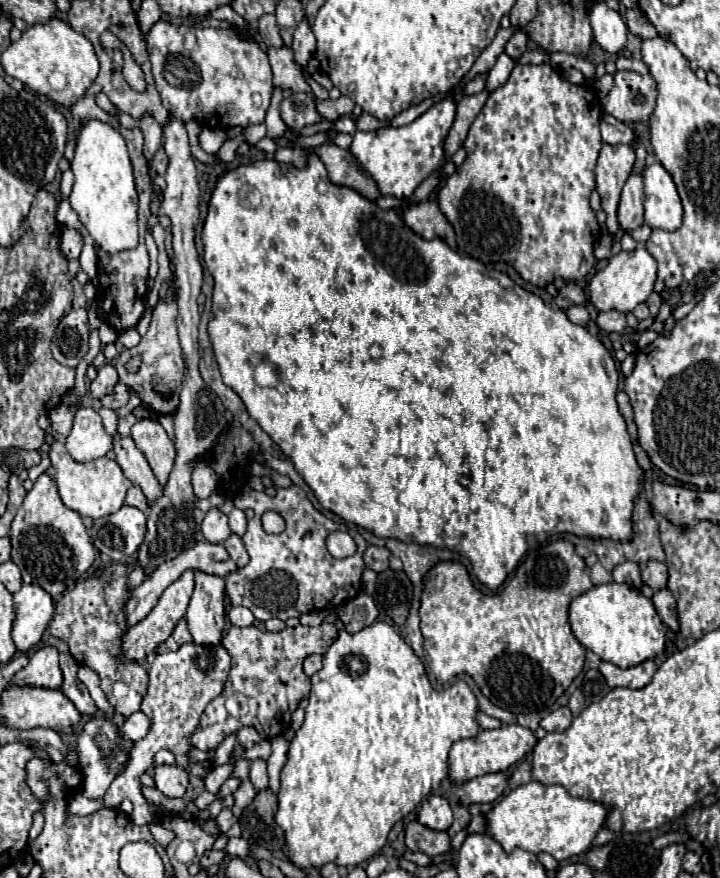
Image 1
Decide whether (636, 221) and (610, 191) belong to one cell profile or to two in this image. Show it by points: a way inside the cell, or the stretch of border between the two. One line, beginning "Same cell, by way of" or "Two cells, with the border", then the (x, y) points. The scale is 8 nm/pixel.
Two cells, with the border (621, 231), (618, 221), (618, 205), (624, 183), (626, 183), (632, 172)

